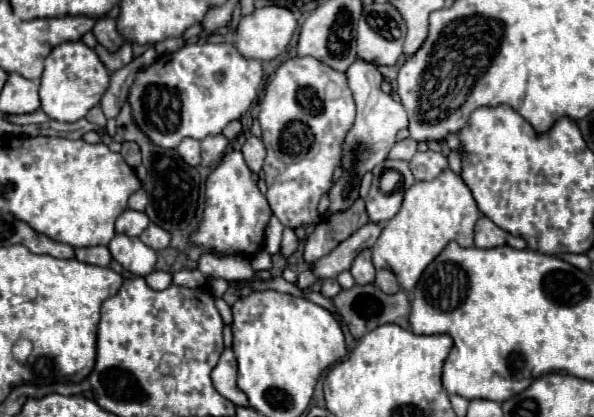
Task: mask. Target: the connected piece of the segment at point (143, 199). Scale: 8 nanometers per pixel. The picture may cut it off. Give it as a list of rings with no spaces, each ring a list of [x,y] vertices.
[[[138,189],[138,191],[136,191],[132,197],[130,197],[130,201],[128,201],[128,207],[130,207],[130,209],[136,209],[136,211],[144,211],[146,203],[148,203],[146,191],[144,191],[144,189]]]

